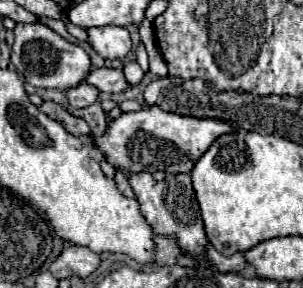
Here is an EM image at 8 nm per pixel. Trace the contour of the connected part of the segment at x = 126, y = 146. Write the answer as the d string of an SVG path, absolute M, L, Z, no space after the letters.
M146 105L136 113L122 113L112 121L102 137L94 139L94 143L106 153L106 159L116 169L124 169L124 173L154 173L160 169L166 173L190 173L192 165L196 165L196 161L208 151L208 145L212 145L216 137L236 129L238 127L232 121L184 117L166 113L158 105Z

